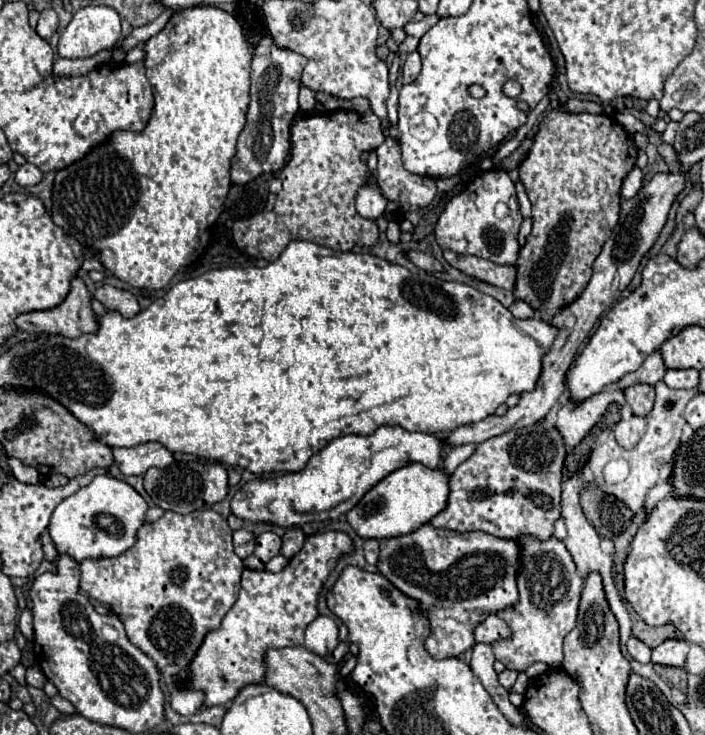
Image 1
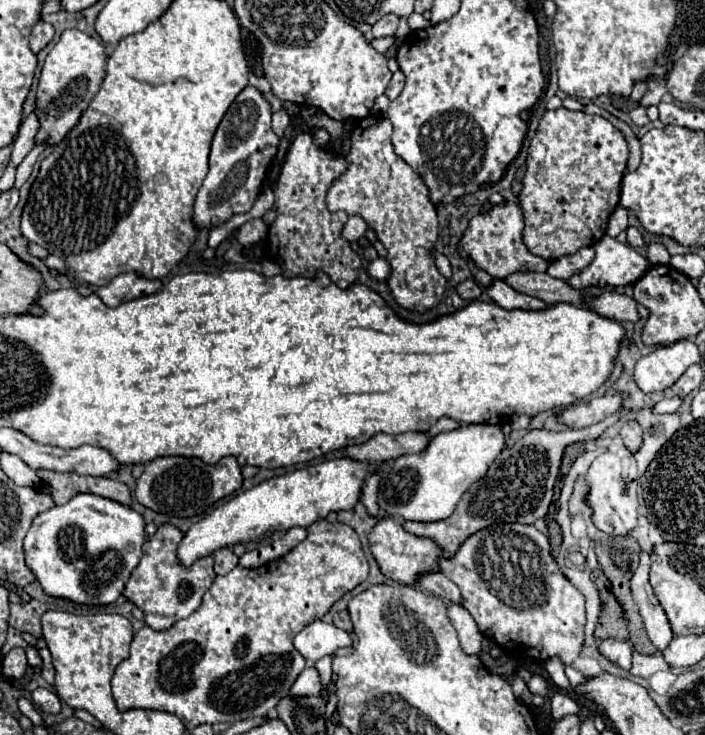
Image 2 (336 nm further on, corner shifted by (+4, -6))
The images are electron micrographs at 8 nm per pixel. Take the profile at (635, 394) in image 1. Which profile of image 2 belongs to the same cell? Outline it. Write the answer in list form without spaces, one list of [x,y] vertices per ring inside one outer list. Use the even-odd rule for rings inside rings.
[[[629,421],[623,425],[621,429],[621,439],[625,443],[625,447],[631,451],[631,453],[637,453],[637,449],[641,447],[643,443],[643,433],[641,433],[641,427],[637,421]]]

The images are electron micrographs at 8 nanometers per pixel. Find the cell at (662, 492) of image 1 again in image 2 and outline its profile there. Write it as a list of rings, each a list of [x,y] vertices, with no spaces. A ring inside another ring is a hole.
[[[641,553],[641,561],[637,567],[637,573],[631,579],[631,591],[633,591],[633,599],[639,607],[639,615],[643,619],[643,625],[647,629],[647,635],[651,639],[651,643],[663,651],[669,641],[673,639],[673,631],[669,625],[669,619],[659,603],[659,599],[653,593],[653,587],[649,583],[649,555]]]

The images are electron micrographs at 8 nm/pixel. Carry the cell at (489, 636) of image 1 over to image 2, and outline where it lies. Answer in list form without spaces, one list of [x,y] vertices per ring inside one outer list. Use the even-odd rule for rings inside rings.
[[[429,571],[429,573],[421,573],[419,575],[419,585],[421,589],[445,597],[447,601],[453,603],[461,603],[461,593],[457,589],[457,585],[453,585],[453,581],[449,581],[441,571]]]

